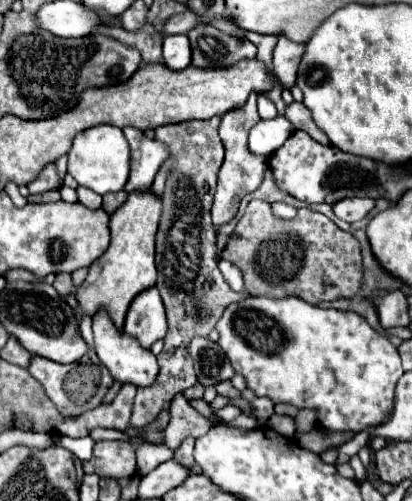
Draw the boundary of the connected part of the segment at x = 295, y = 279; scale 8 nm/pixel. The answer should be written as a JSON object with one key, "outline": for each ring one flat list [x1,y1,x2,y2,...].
{"outline":[[252,200,246,208,246,214,240,218,234,234,230,236,226,248,222,250,222,258,242,270,244,286,250,296,298,296,310,304,320,304,324,300,352,298,362,286,362,256,356,238,340,230,324,214,310,208,300,208,292,220,282,220,272,214,268,202]]}

